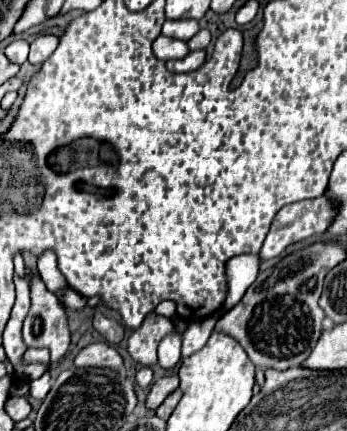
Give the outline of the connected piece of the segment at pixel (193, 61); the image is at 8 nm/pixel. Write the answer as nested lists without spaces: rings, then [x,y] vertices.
[[[193,50],[185,58],[167,60],[165,66],[169,72],[191,72],[191,70],[197,70],[205,62],[205,58],[207,58],[205,50]]]

